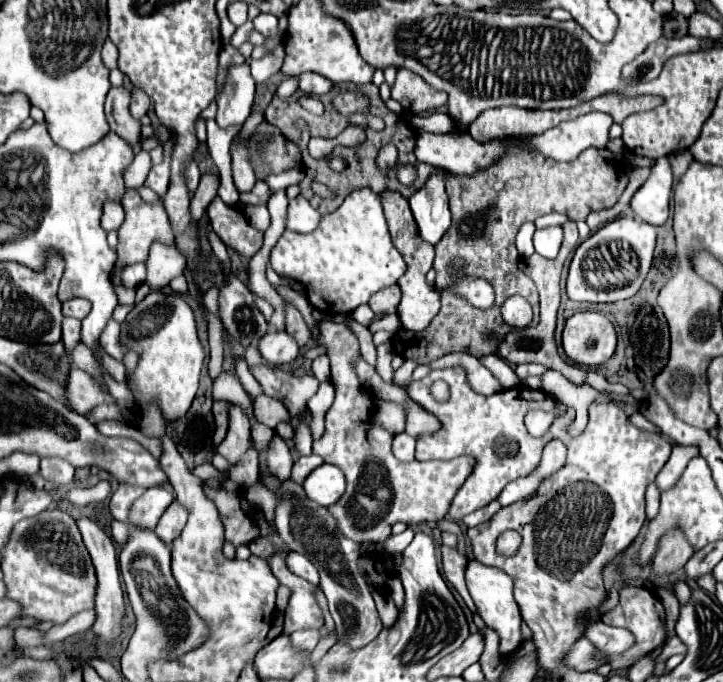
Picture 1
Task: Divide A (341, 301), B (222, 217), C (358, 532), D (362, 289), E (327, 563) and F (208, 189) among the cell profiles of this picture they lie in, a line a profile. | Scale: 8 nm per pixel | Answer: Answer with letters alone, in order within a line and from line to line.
A D
B
C
E
F

